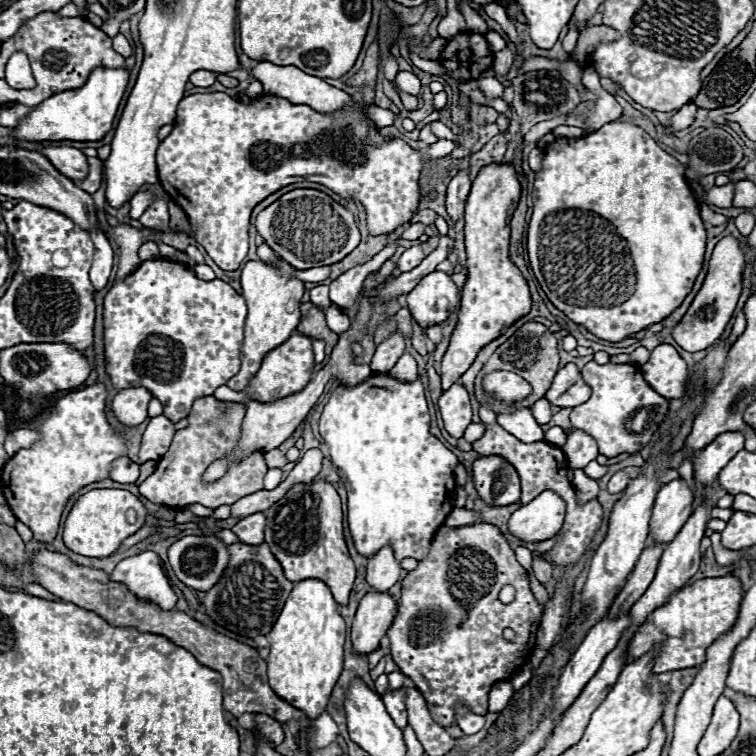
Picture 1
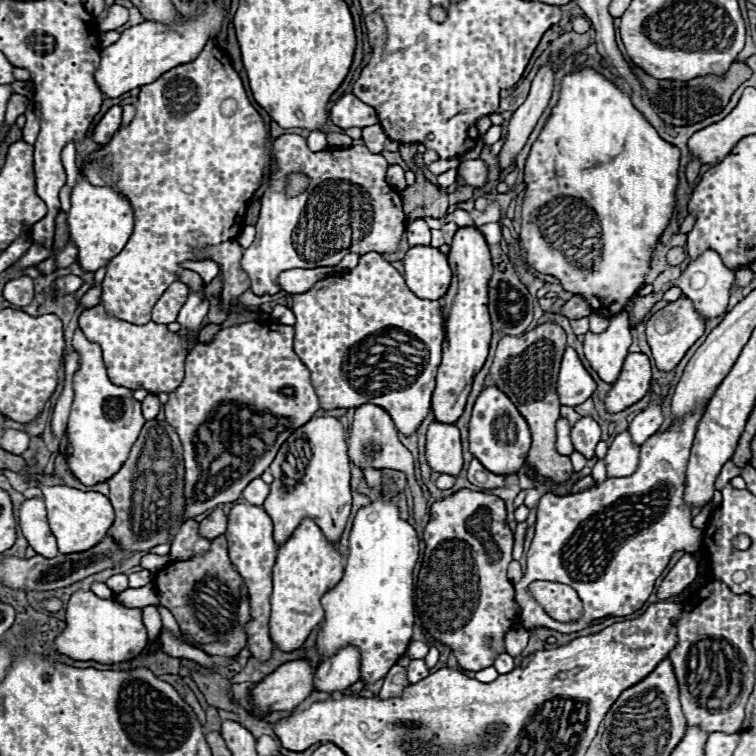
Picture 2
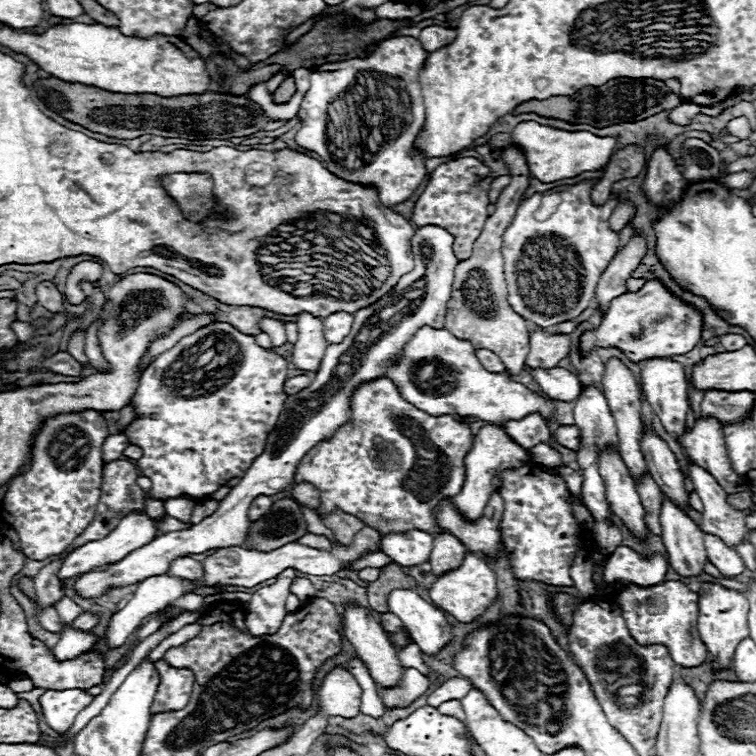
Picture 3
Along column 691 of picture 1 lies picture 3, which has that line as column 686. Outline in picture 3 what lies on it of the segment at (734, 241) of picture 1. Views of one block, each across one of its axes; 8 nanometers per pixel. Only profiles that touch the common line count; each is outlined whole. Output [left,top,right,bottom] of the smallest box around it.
[578,280,702,362]

